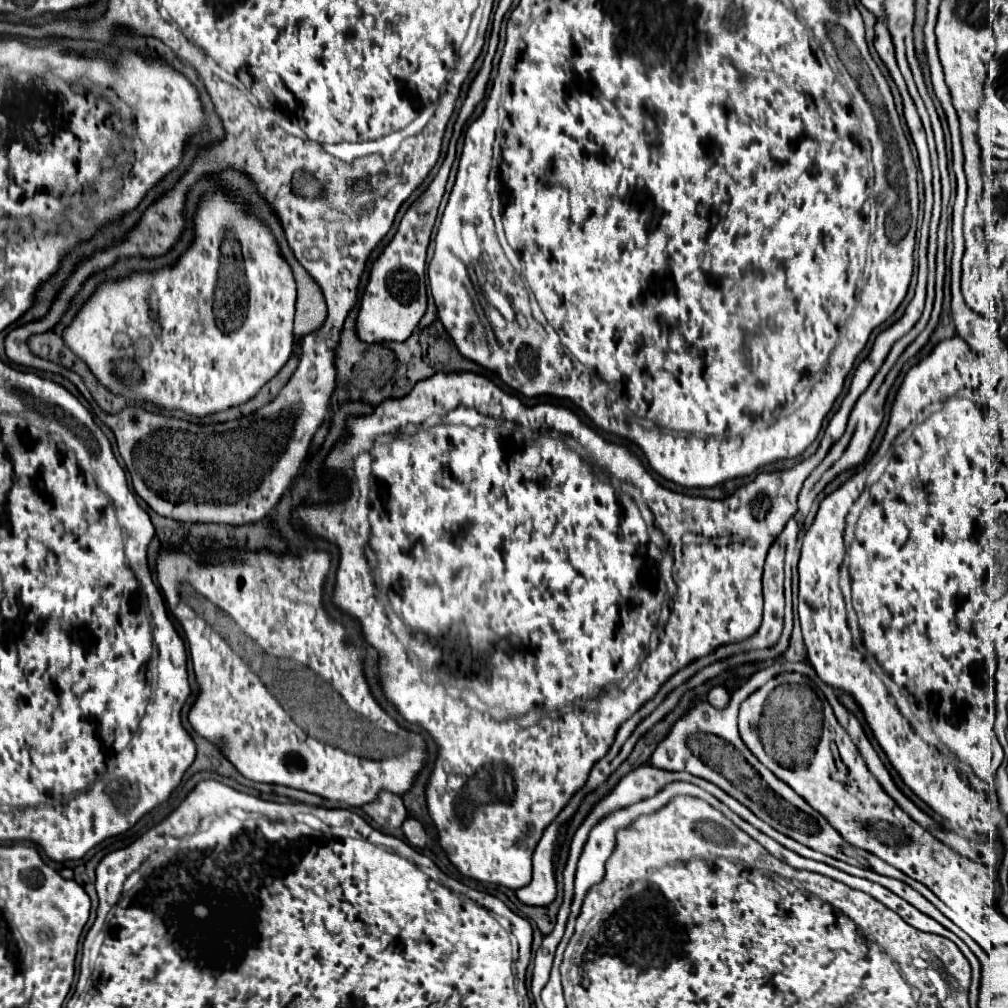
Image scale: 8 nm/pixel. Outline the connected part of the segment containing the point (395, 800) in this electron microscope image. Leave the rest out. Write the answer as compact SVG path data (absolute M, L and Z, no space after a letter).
M386 790L380 792L376 800L360 806L360 810L368 818L372 818L378 824L378 828L382 828L382 830L398 830L406 816L402 798L398 794L386 792Z

